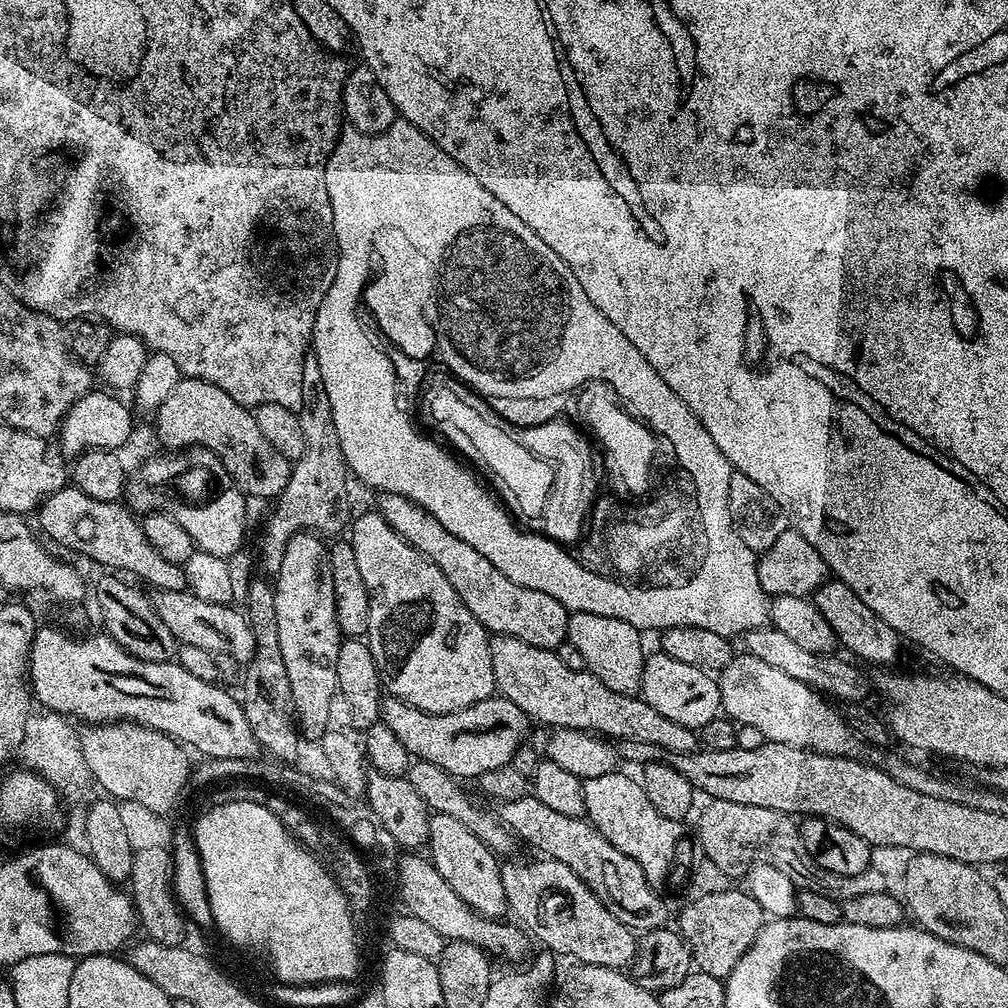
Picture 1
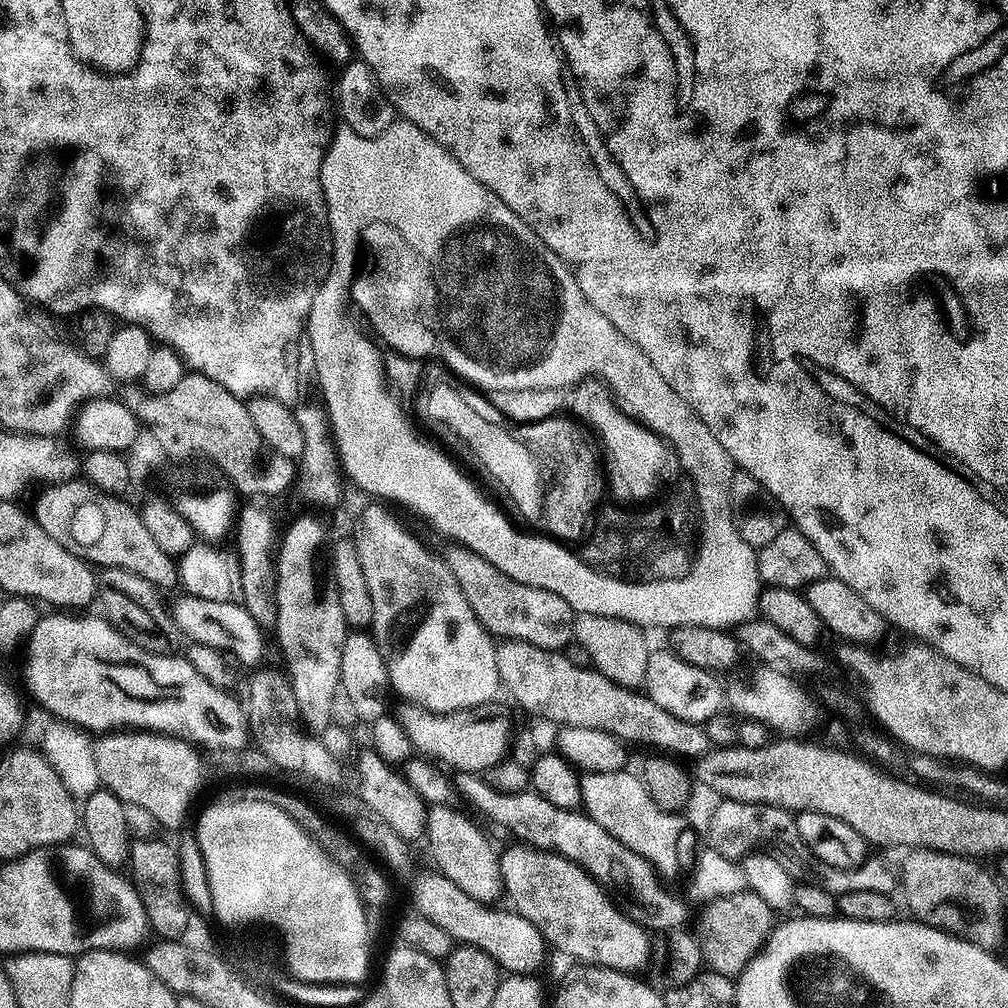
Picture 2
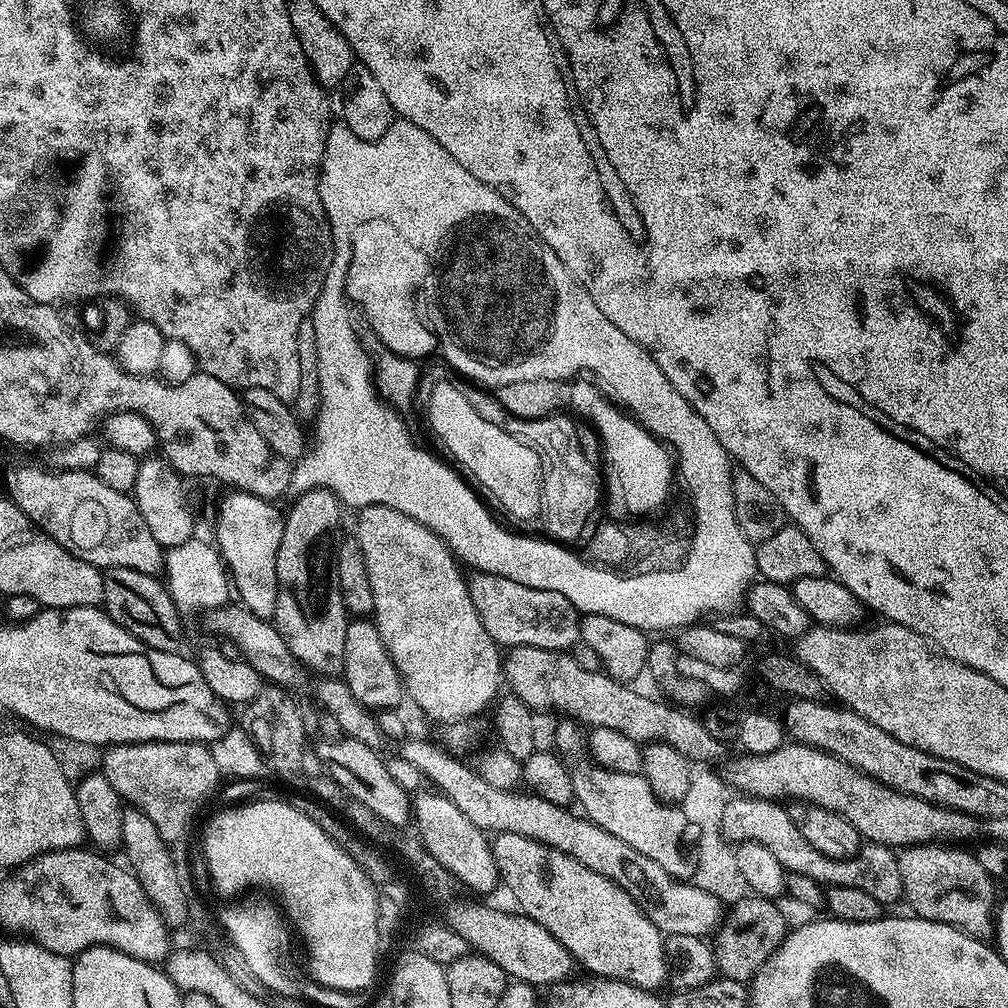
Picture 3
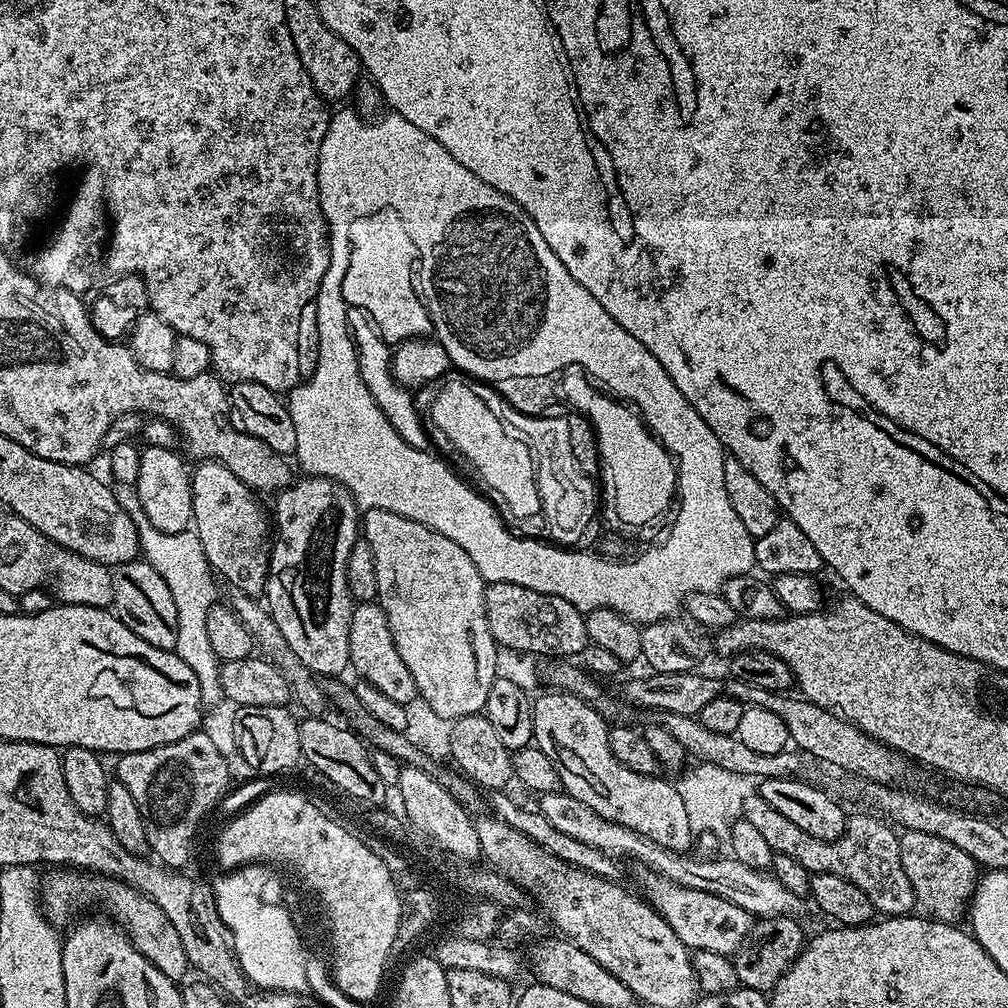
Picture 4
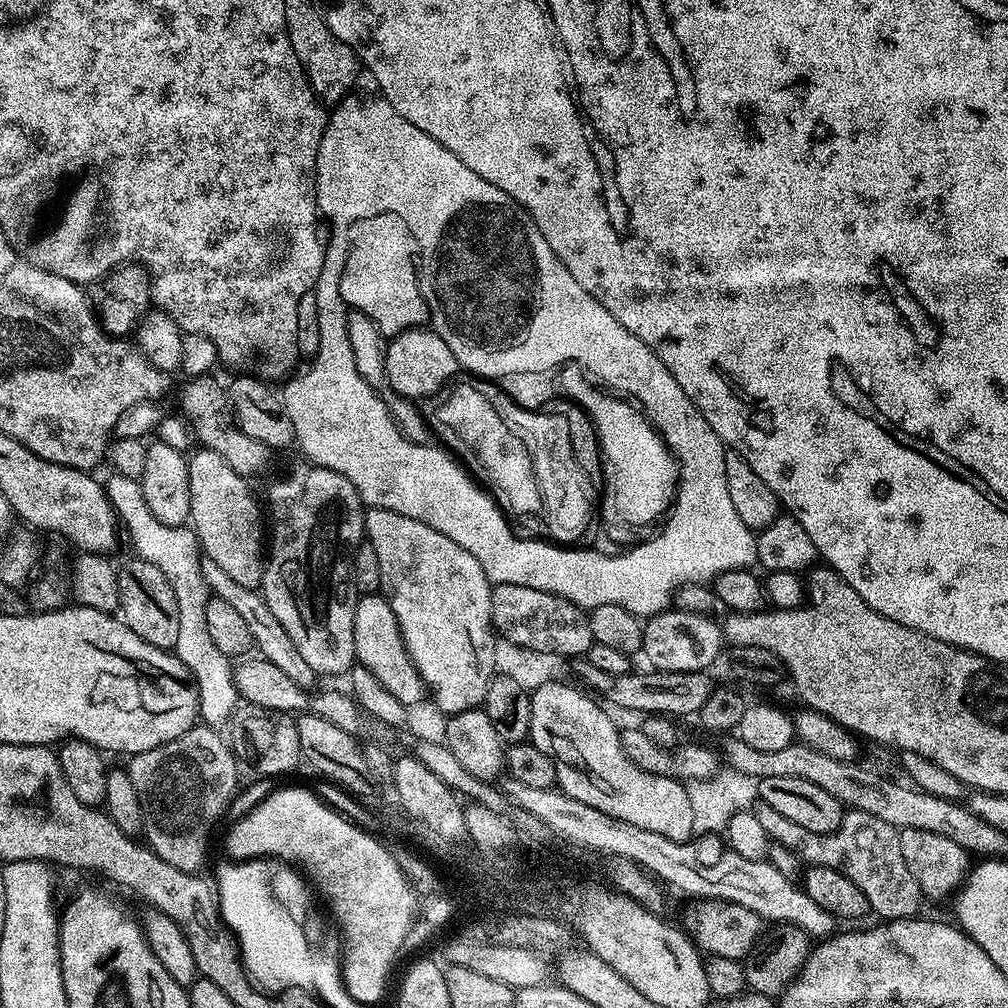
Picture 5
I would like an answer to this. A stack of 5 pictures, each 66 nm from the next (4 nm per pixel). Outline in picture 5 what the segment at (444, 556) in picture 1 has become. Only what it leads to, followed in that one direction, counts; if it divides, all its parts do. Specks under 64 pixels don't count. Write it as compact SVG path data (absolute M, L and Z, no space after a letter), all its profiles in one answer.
M497 584L492 589L492 626L503 639L518 646L529 647L530 650L538 650L546 654L558 654L565 658L584 658L592 649L593 638L588 621L588 612L579 608L574 602L570 602L561 596L555 596L552 592L534 590L530 586L514 586L513 584Z

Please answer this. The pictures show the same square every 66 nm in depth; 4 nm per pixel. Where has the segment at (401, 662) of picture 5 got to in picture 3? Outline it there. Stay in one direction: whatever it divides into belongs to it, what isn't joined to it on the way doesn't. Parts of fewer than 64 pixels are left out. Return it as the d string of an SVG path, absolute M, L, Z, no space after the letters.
M352 618L348 621L342 679L348 684L354 698L371 710L395 710L406 697L400 672L371 619Z

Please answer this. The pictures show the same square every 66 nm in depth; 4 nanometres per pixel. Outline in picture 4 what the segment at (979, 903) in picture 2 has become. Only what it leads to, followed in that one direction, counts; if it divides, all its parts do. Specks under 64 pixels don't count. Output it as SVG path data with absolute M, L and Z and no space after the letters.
M904 830L899 833L899 838L902 870L906 870L906 878L910 878L914 886L917 905L921 909L924 907L923 911L931 919L945 924L956 924L963 916L965 919L978 883L978 866L972 856L941 836Z

